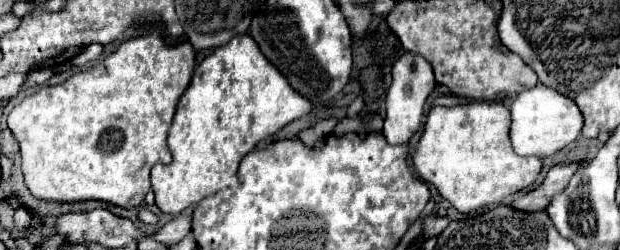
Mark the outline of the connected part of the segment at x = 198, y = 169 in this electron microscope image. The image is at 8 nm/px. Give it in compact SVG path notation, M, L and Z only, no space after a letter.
M249 34L235 36L233 40L229 40L229 44L215 48L213 54L209 54L195 68L191 84L187 86L185 94L177 104L177 112L167 140L173 162L167 166L157 164L151 170L151 188L155 192L157 208L165 214L179 214L185 208L201 202L205 196L227 188L237 174L241 158L249 154L257 146L257 142L273 136L277 130L305 116L309 110L311 102L307 98L301 98L287 84L285 76L281 76L281 72L277 72L277 68L273 68L273 64L265 60L265 56L261 56L261 50Z

